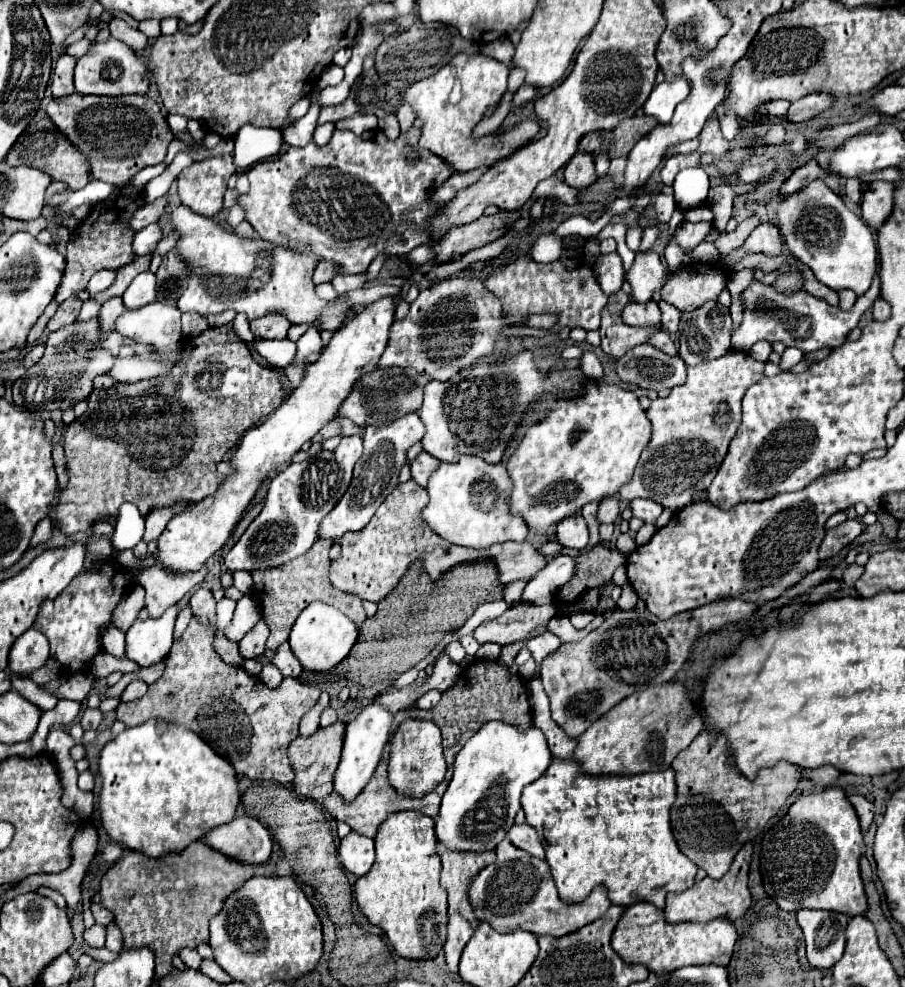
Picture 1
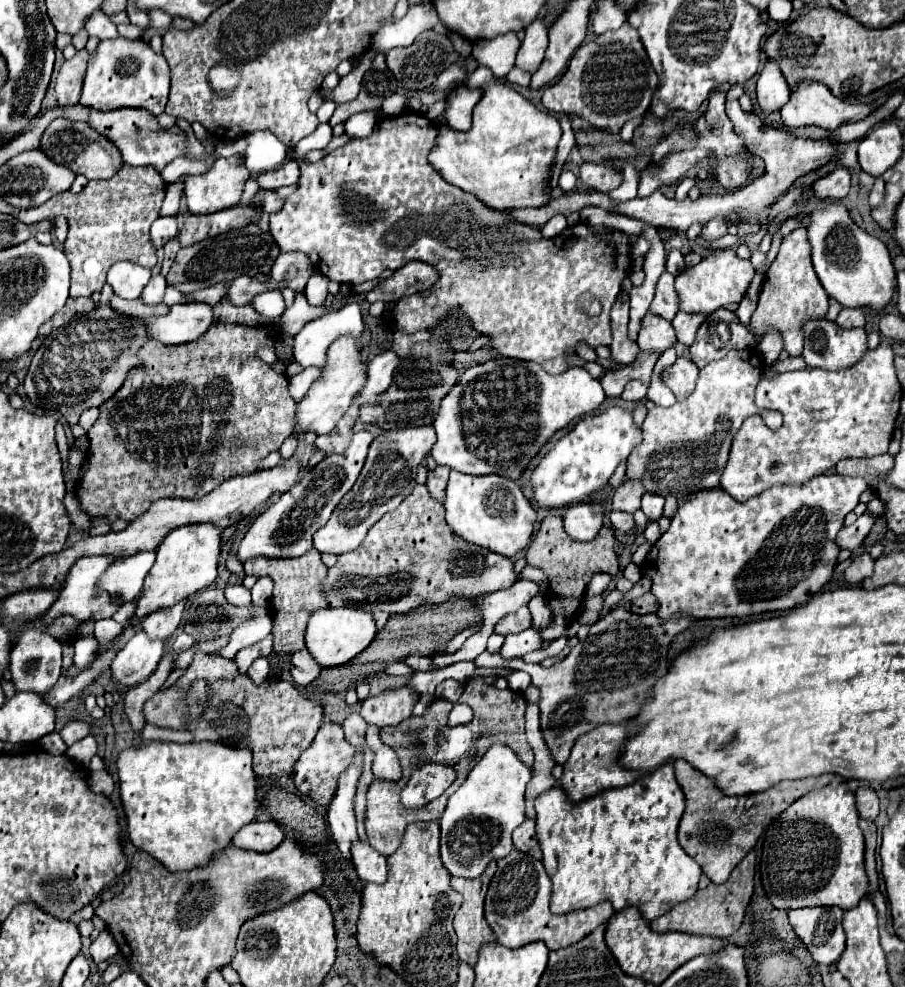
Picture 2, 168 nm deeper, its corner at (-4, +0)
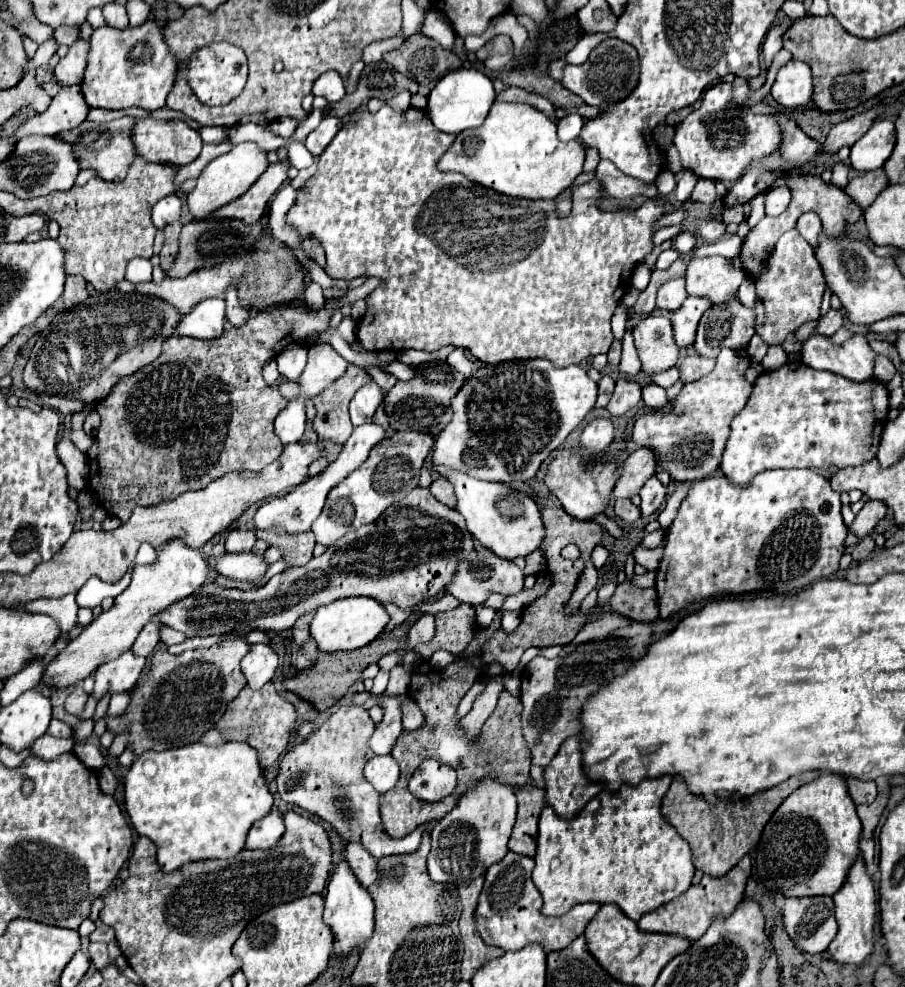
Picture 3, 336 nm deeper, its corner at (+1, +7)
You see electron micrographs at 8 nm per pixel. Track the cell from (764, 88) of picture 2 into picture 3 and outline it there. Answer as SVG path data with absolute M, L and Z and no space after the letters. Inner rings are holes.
M784 18L780 24L776 24L770 32L768 32L768 36L766 36L766 42L764 42L764 58L766 58L766 62L770 64L772 62L772 58L778 54L778 50L782 48L782 36L784 36L784 32L790 28L790 24L792 24L792 20L790 18Z

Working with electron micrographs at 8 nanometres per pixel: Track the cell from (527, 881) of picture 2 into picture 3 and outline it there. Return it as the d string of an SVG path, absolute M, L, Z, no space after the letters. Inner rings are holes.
M508 852L502 862L490 866L484 874L484 890L478 898L476 906L476 930L484 938L486 944L498 946L502 950L520 950L532 942L540 944L544 952L558 952L564 950L574 938L578 938L588 922L596 916L598 904L586 902L576 904L568 914L560 918L548 918L540 914L542 896L532 882L532 868L534 860L528 856L520 856L516 852Z

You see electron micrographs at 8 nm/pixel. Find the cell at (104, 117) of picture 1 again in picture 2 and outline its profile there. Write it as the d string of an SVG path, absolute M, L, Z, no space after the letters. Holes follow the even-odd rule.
M101 109L87 111L87 123L119 149L125 165L153 165L153 169L161 171L167 163L171 163L185 151L185 133L177 125L171 129L163 129L157 123L157 117L153 117L153 113L149 113L147 109L113 109L109 113L101 113Z

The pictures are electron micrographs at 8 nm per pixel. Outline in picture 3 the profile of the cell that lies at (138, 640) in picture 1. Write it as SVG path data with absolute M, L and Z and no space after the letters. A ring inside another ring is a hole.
M130 650L118 656L116 660L110 660L102 664L94 672L94 690L92 696L100 700L104 694L120 694L120 692L130 692L136 680L144 672L144 658L134 656Z

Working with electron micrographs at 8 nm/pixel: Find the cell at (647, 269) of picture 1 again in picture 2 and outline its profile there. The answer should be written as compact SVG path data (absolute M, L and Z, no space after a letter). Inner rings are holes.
M663 271L661 277L659 277L659 281L657 281L655 299L653 299L653 303L651 303L651 311L653 311L655 315L665 317L667 321L671 321L671 319L675 317L675 313L679 311L673 281L675 281L675 275L671 275L669 271Z

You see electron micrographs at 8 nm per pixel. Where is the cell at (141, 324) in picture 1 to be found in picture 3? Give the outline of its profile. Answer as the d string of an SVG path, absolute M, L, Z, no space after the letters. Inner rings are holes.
M222 298L202 300L190 314L178 324L178 334L192 336L198 340L220 338L226 322L226 304Z

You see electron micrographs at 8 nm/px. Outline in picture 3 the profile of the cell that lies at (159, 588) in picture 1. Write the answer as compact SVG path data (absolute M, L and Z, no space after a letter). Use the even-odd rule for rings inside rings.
M148 622L144 628L142 628L142 632L140 632L140 636L136 638L136 642L132 644L132 652L136 654L136 656L144 656L144 658L148 658L150 654L152 654L152 650L154 650L154 646L158 644L158 632L160 632L160 626L156 624L156 622Z

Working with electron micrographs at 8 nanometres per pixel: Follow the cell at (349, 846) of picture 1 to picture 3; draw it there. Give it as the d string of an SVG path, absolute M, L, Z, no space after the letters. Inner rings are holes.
M356 842L346 844L346 862L350 870L356 874L356 878L360 878L360 886L368 888L376 880L378 876L376 858L372 858L368 850L364 850L360 844Z

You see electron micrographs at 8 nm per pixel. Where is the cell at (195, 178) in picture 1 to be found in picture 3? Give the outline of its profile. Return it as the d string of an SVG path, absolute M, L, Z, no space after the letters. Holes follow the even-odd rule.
M254 142L238 144L228 154L218 156L216 160L212 160L204 168L204 172L198 178L196 188L188 194L188 200L186 202L188 202L188 208L190 208L192 216L200 220L200 218L206 218L212 212L216 212L220 206L226 206L228 202L234 202L236 198L240 198L242 194L246 194L246 190L264 174L266 168L268 168L266 150L262 150Z

